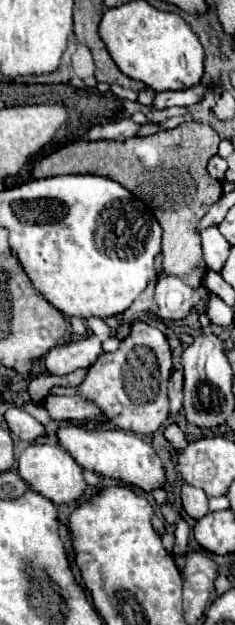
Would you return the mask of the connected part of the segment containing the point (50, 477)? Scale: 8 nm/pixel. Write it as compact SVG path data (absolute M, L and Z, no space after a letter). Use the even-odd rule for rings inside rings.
M30 444L18 458L18 474L34 492L46 496L56 504L76 504L86 488L86 482L82 478L82 468L62 446Z

